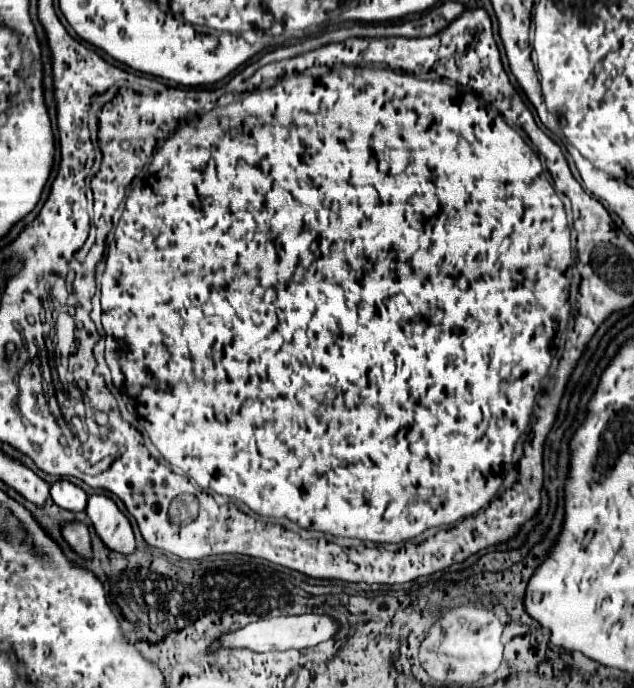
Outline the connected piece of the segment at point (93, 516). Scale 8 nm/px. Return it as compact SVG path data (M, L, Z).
M94 494L88 498L86 506L88 518L92 520L92 526L100 540L114 552L120 554L132 554L134 544L134 532L130 526L130 520L118 510L118 506L104 494Z

